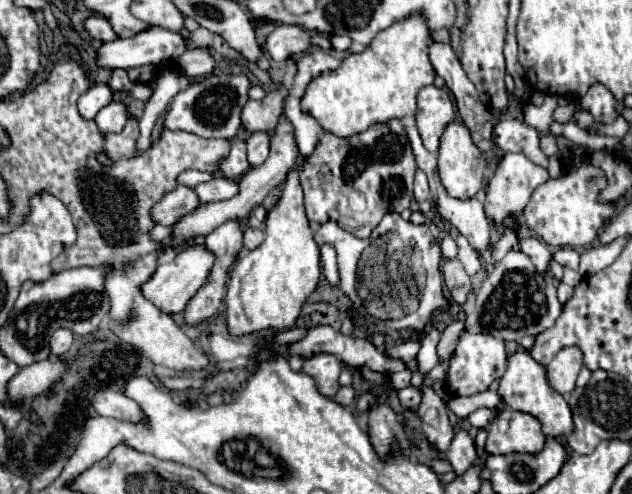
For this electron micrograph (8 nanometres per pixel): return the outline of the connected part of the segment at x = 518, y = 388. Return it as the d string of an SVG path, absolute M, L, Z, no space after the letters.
M525 350L515 352L509 358L507 372L501 378L497 392L511 410L519 410L519 412L527 412L527 414L535 416L541 422L541 430L545 436L567 436L569 432L573 432L569 404L565 402L565 398L561 394L557 394L553 388L549 388L545 368L541 364L537 364L529 352L525 352Z

